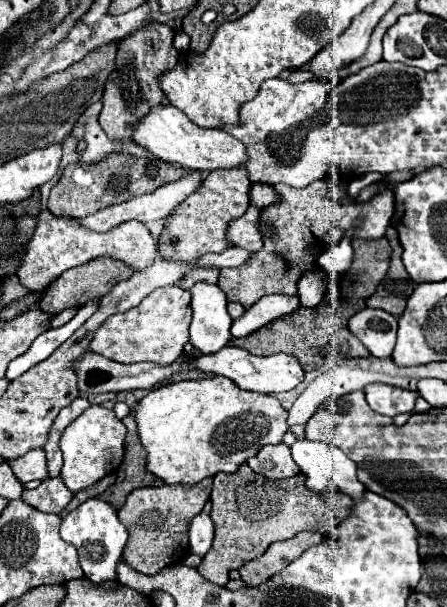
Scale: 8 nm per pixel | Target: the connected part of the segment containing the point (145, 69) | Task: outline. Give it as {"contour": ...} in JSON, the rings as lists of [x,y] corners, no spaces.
{"contour":[[[149,23],[145,29],[137,29],[121,39],[115,61],[117,69],[105,85],[103,109],[99,115],[99,123],[111,141],[119,145],[131,145],[131,125],[137,125],[153,107],[167,103],[167,95],[159,83],[163,73],[171,71],[179,61],[179,51],[173,47],[173,37],[175,31],[171,27]]]}

